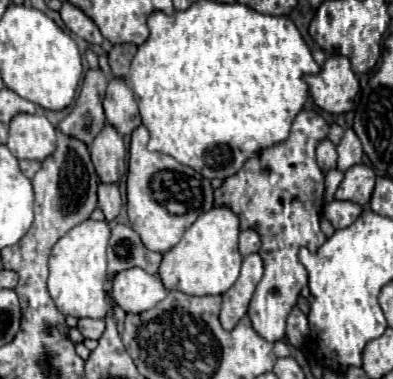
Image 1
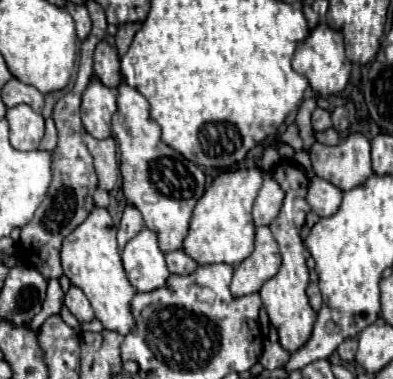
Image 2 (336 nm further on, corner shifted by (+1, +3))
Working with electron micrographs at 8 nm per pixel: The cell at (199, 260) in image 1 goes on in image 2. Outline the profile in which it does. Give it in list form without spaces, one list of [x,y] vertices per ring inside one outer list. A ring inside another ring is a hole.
[[[261,169],[221,173],[211,183],[211,187],[205,191],[201,201],[193,209],[189,233],[183,241],[183,251],[193,261],[197,261],[197,265],[227,263],[227,265],[237,267],[243,259],[247,259],[251,255],[253,237],[255,237],[251,207],[261,189],[261,183],[263,183]]]

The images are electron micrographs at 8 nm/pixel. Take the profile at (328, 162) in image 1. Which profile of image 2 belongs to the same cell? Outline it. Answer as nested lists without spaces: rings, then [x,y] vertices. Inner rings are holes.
[[[315,109],[313,115],[311,115],[311,123],[313,123],[313,131],[327,131],[331,127],[331,117],[329,117],[329,111],[325,109]]]

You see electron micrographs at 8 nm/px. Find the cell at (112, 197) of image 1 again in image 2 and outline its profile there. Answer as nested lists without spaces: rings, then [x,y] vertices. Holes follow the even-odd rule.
[[[83,131],[83,141],[85,141],[89,153],[93,155],[99,189],[111,191],[115,187],[115,183],[119,181],[119,161],[115,155],[115,139],[109,137],[109,139],[99,141],[99,139],[89,137],[89,133]]]

